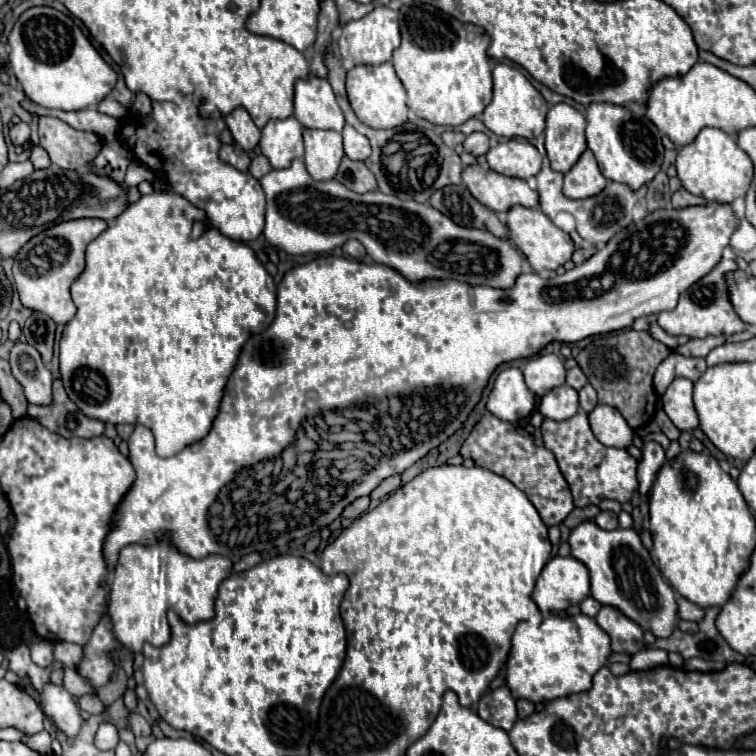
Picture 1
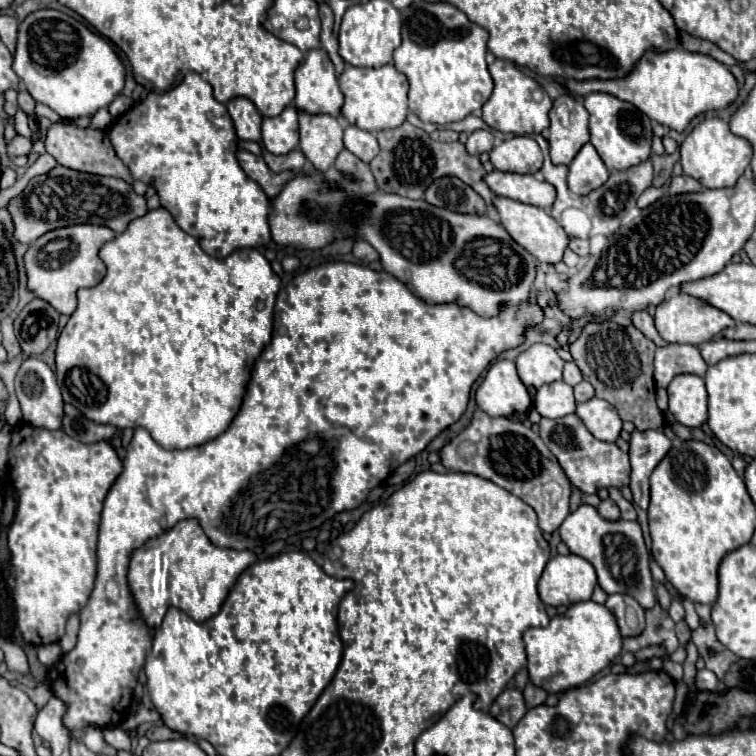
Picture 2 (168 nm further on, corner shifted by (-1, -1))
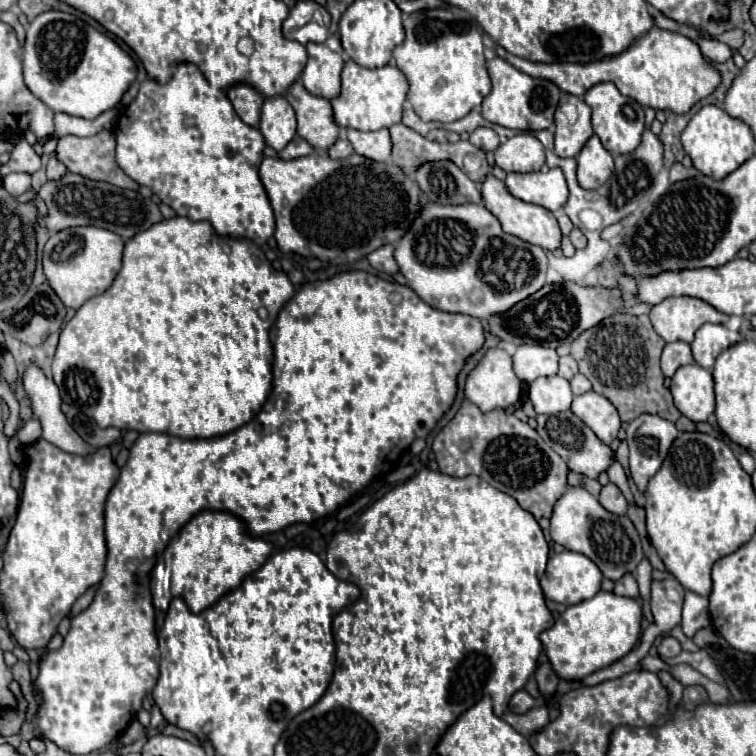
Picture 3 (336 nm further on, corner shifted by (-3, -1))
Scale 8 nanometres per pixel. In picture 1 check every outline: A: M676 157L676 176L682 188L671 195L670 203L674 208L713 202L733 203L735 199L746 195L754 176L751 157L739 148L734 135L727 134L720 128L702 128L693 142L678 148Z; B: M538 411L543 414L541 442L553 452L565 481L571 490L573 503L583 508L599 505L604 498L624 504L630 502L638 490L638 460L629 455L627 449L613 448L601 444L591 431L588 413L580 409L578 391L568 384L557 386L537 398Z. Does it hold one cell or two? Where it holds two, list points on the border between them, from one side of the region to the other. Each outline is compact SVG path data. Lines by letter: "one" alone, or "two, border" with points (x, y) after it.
A: two, border (682, 188), (701, 196), (707, 202)
B: two, border (579, 408), (566, 419), (544, 419)

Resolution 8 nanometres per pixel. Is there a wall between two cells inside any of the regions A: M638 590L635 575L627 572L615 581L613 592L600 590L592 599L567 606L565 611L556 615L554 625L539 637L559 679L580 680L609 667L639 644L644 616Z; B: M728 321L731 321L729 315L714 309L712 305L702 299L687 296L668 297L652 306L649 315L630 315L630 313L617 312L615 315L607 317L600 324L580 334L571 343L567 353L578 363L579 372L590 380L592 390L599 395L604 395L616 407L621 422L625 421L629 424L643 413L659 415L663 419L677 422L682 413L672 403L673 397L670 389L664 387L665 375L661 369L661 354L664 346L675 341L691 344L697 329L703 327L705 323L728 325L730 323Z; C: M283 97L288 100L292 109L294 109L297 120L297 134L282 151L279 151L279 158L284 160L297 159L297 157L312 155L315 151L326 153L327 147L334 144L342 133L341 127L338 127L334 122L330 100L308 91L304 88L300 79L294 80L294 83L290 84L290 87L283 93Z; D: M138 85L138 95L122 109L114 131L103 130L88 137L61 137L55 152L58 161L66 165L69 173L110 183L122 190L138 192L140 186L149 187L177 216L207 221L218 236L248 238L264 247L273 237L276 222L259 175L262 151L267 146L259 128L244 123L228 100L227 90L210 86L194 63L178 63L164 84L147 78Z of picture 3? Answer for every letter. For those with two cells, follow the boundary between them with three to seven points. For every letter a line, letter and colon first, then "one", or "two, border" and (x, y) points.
A: two, border (613, 591), (615, 594), (630, 596), (638, 600)
B: two, border (649, 315), (651, 326), (667, 342)
C: two, border (297, 133), (306, 140), (316, 150)
D: two, border (114, 131), (116, 140), (114, 147), (115, 162), (141, 185)

